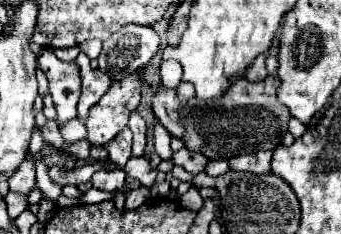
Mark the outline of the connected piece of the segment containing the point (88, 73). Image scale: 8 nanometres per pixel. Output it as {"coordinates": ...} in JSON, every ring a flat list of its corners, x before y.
{"coordinates":[[81,52,75,60,81,68,81,76,83,76,83,92,81,92,81,100,79,100,79,118,85,120,87,112,93,104,99,102,99,98,109,90,111,86,111,78,103,76,103,72,99,70,91,70,91,66,87,64,87,56]]}

